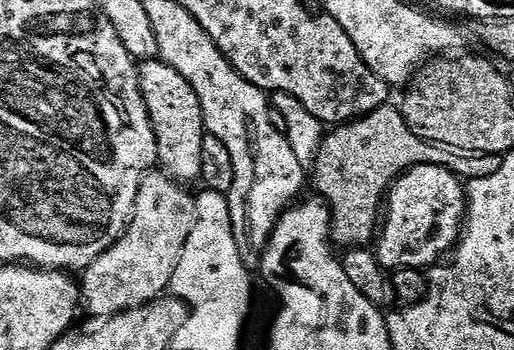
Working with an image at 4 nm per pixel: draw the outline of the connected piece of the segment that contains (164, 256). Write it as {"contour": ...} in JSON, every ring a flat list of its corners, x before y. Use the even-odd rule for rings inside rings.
{"contour":[[150,171,145,174,139,187,133,217,129,220,125,233,111,248,103,251,103,255,90,261,80,276,79,288,84,312,86,309,97,321,109,320,115,314,158,300,168,290,171,275,175,275,175,263,179,263,179,255,183,255,183,243,187,243,191,227,195,227,195,196,185,189,188,188,174,181,164,171]]}

